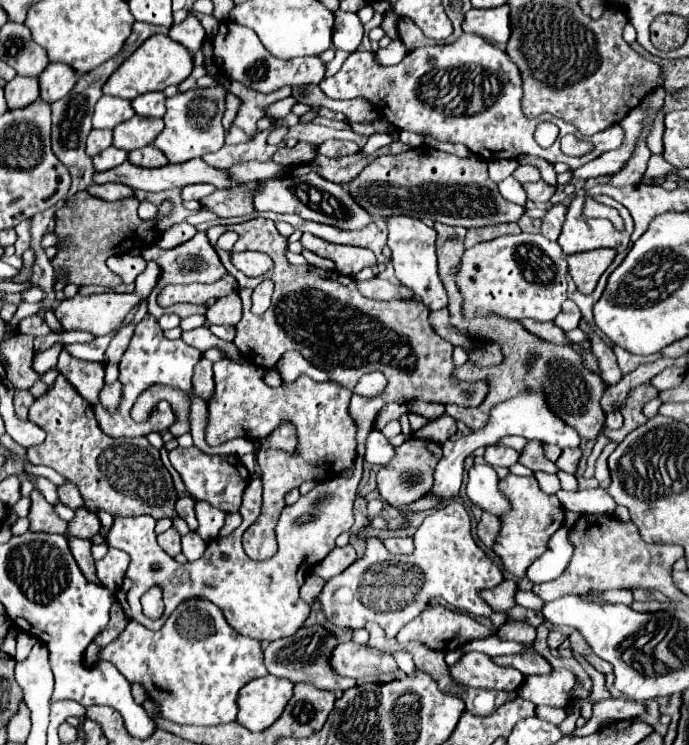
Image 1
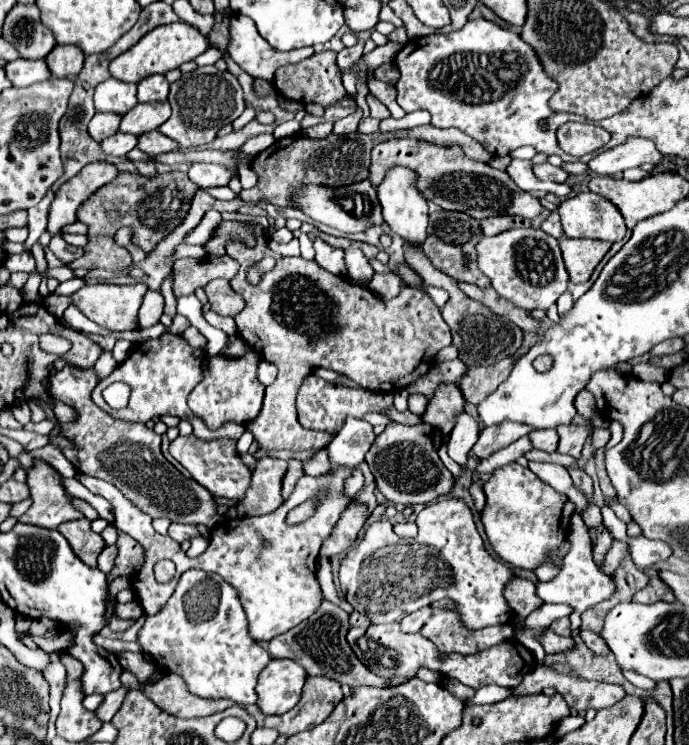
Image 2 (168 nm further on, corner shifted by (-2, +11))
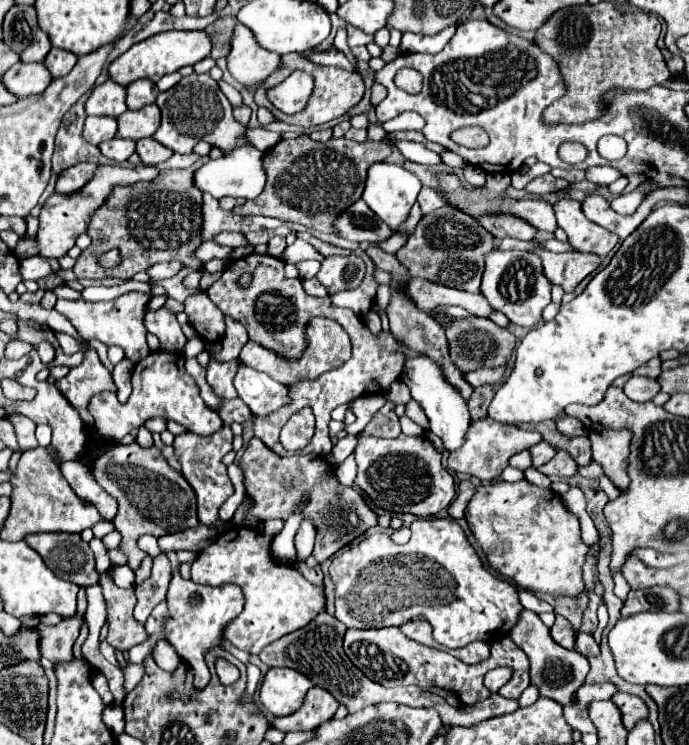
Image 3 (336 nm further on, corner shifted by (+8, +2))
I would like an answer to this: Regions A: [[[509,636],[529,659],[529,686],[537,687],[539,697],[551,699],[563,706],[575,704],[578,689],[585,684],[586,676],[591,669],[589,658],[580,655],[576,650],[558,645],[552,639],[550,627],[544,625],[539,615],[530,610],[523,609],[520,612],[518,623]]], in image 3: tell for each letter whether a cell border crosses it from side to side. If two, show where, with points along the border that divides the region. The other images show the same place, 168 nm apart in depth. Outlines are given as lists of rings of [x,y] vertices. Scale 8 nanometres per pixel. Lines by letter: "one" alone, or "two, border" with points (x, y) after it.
A: one

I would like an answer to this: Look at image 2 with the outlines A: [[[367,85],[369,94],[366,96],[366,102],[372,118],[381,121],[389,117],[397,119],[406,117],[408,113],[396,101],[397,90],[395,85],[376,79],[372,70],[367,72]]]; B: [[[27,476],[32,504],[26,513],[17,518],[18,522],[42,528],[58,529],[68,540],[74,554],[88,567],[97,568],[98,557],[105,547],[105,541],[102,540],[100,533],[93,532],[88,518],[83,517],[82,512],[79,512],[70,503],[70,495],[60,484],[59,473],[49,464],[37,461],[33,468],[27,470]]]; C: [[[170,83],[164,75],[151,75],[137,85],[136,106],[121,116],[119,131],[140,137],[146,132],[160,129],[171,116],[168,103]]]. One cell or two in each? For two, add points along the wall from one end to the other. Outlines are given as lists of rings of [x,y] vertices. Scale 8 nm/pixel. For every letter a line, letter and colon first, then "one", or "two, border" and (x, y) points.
A: two, border (369, 94), (374, 95), (381, 101), (387, 107), (391, 116)
B: two, border (83, 517), (61, 523), (57, 528)
C: two, border (166, 101), (152, 102), (138, 103)

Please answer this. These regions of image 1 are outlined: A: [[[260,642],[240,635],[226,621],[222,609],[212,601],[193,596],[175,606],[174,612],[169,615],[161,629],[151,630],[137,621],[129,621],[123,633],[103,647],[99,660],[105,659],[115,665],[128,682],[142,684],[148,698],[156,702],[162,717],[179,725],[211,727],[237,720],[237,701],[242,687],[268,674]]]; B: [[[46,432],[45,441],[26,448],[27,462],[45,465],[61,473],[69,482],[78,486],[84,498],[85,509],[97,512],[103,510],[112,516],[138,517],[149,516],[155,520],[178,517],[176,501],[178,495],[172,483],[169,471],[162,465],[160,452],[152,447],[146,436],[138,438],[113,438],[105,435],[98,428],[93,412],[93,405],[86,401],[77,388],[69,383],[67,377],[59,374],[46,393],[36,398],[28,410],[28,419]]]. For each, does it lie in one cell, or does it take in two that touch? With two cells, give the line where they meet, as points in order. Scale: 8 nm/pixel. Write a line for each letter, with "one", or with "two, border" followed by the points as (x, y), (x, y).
A: one
B: one

